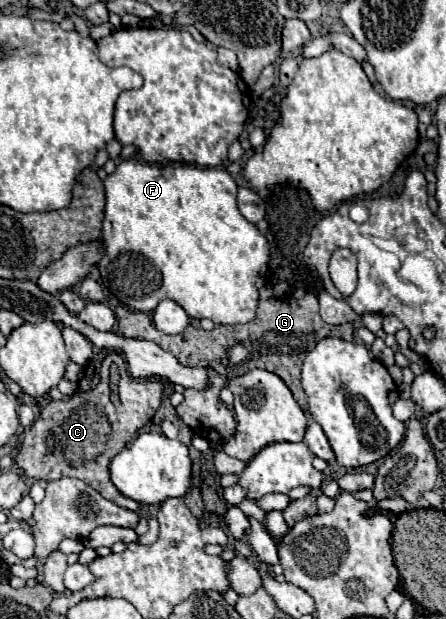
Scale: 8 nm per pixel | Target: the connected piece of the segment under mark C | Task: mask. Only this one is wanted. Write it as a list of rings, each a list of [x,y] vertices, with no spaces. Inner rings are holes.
[[[108,354],[102,362],[100,382],[96,388],[92,388],[90,392],[76,390],[76,394],[70,396],[68,400],[52,400],[42,408],[42,412],[34,420],[32,428],[26,430],[26,434],[24,434],[22,446],[20,446],[18,456],[16,456],[16,466],[26,476],[36,478],[36,480],[44,480],[44,482],[60,480],[60,476],[84,480],[94,490],[98,490],[106,500],[110,500],[110,502],[114,502],[126,510],[138,510],[138,502],[134,502],[132,498],[118,492],[118,488],[112,484],[112,480],[108,476],[108,464],[110,464],[112,456],[116,456],[134,434],[132,428],[124,430],[122,434],[116,432],[114,426],[106,418],[108,412],[116,410],[110,402],[110,390],[108,390],[108,372],[110,372],[112,362],[114,364],[123,362],[123,368],[126,368],[125,365],[127,365],[122,356]],[[100,410],[104,412],[104,416],[100,416]],[[50,432],[56,432],[56,444],[54,444],[52,454],[46,454],[48,452],[46,442],[48,442]]]

